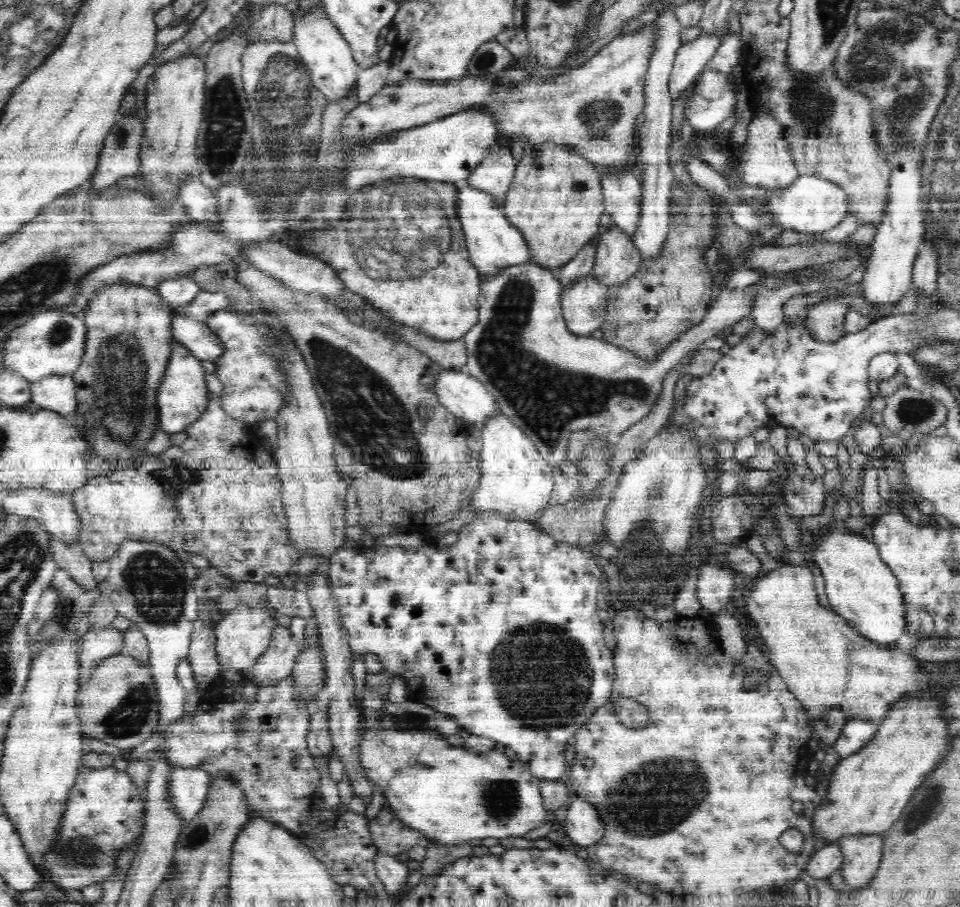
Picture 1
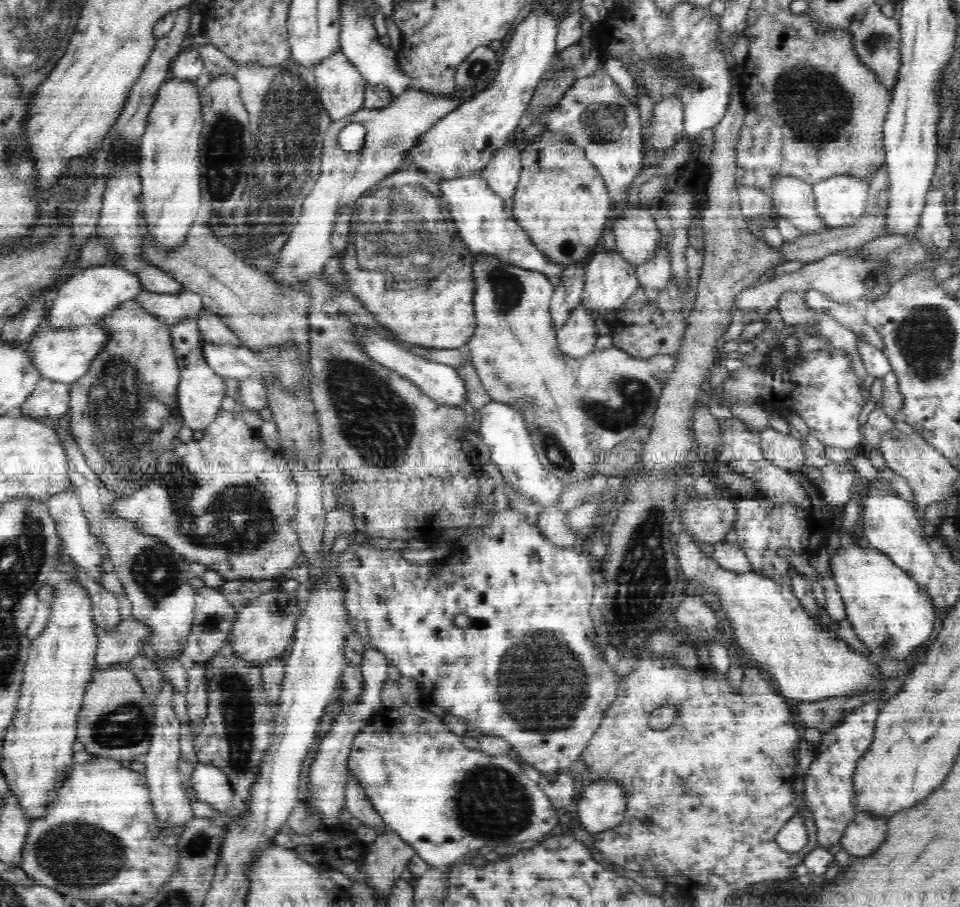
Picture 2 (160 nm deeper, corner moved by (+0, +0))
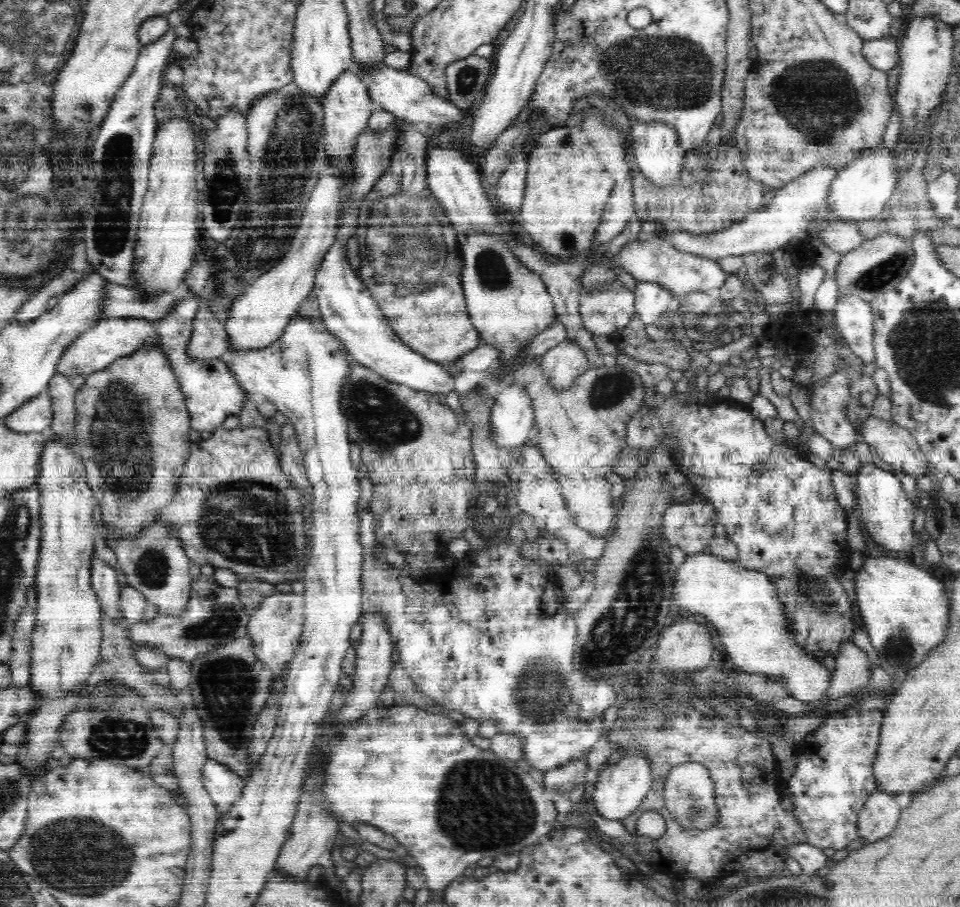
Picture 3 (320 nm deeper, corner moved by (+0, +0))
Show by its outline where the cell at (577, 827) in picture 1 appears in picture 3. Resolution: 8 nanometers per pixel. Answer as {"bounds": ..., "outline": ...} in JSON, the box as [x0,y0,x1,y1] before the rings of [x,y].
{"bounds":[587,756,652,821],"outline":[[[643,756],[616,759],[600,769],[597,783],[589,788],[587,799],[598,815],[608,820],[622,821],[642,804],[643,798],[650,791],[652,781],[649,760],[645,760]]]}

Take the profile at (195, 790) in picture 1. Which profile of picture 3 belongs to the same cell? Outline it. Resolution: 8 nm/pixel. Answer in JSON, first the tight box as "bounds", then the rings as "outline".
{"bounds":[202,759,246,814],"outline":[[[210,759],[202,768],[202,782],[221,814],[227,813],[241,797],[246,783],[238,773]]]}

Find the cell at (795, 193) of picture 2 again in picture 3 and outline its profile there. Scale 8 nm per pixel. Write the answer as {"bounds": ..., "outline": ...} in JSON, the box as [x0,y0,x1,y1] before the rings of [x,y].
{"bounds":[819,219,866,255],"outline":[[[830,219],[827,222],[820,222],[819,236],[834,252],[842,255],[854,250],[855,247],[860,248],[866,242],[866,237],[860,235],[856,221]]]}

